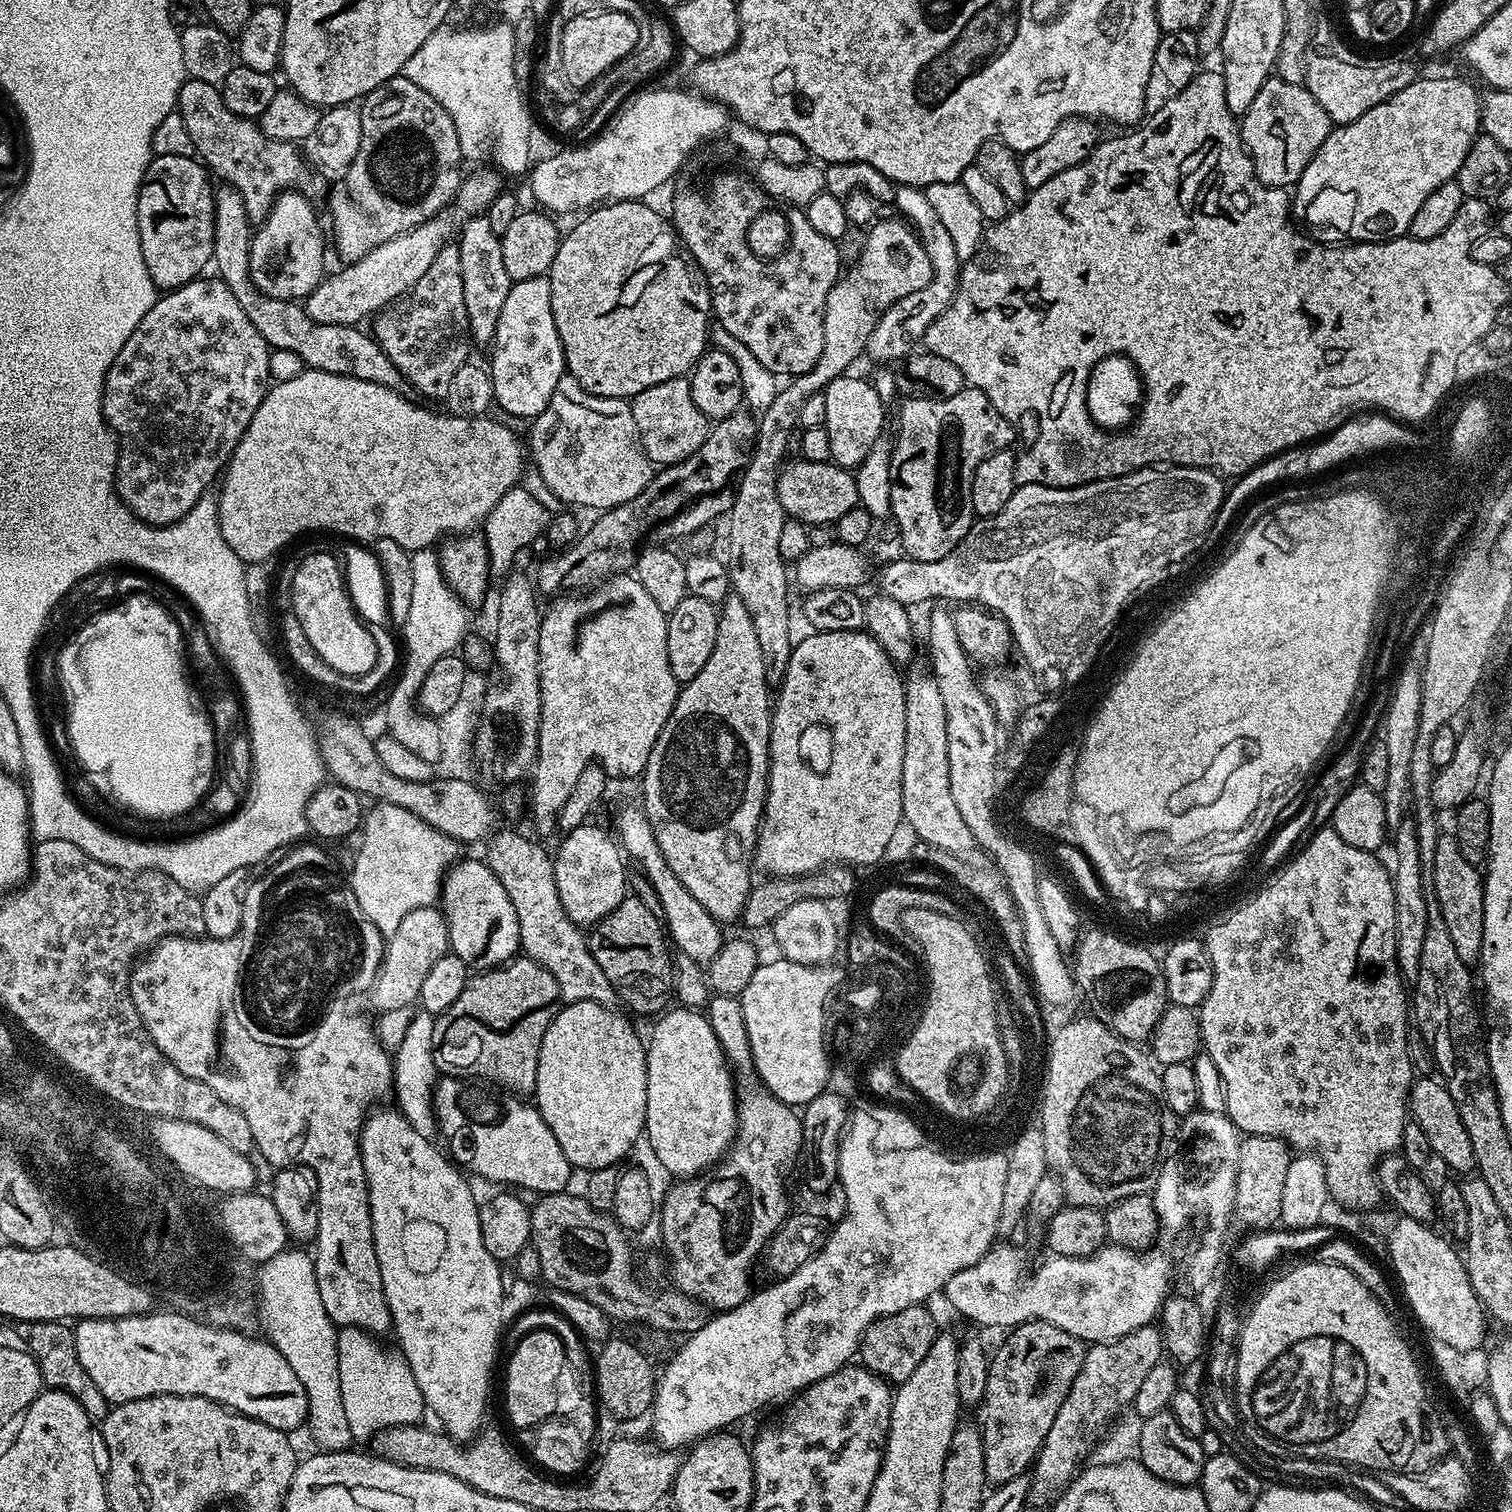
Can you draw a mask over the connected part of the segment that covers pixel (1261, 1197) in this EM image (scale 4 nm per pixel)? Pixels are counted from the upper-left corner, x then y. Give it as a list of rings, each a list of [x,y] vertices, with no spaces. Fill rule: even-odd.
[[[1245,1135],[1241,1139],[1232,1211],[1235,1219],[1240,1219],[1248,1227],[1246,1229],[1271,1229],[1280,1224],[1282,1182],[1286,1182],[1286,1170],[1290,1170],[1293,1155],[1289,1144],[1276,1136]]]

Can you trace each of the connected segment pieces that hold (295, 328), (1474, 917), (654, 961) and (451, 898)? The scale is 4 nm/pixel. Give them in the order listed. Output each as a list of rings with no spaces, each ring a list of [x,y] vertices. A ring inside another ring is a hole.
[[[220,186],[213,195],[214,206],[214,250],[212,264],[215,275],[226,286],[230,286],[230,294],[238,298],[238,306],[246,310],[246,318],[254,322],[254,330],[266,338],[269,349],[294,350],[298,358],[308,368],[316,368],[320,372],[353,376],[366,382],[374,382],[378,386],[386,386],[395,392],[403,393],[406,388],[404,376],[386,358],[382,346],[376,337],[367,331],[359,332],[359,327],[351,324],[330,326],[315,324],[308,317],[307,311],[299,303],[279,300],[267,296],[265,292],[257,292],[250,278],[250,246],[254,235],[253,225],[246,214],[246,206],[238,190],[231,186]],[[216,268],[216,269],[215,269]]]
[[[1442,834],[1436,843],[1436,849],[1434,850],[1434,890],[1442,910],[1442,922],[1446,922],[1446,930],[1450,933],[1451,940],[1454,941],[1458,958],[1462,958],[1462,962],[1466,962],[1470,966],[1479,965],[1480,955],[1482,954],[1482,930],[1486,918],[1484,878],[1477,865],[1466,862],[1466,858],[1462,858],[1462,850],[1458,850],[1455,835]]]
[[[625,898],[618,907],[610,910],[610,914],[606,914],[606,918],[602,918],[586,937],[589,952],[610,980],[610,985],[619,996],[619,1003],[625,1009],[630,1008],[644,1016],[655,1017],[669,1007],[668,999],[672,1000],[674,996],[674,952],[661,917],[654,911],[653,905],[649,904]]]
[[[483,859],[463,860],[448,869],[440,886],[438,907],[448,927],[448,947],[451,955],[462,958],[469,969],[498,968],[521,951],[518,915],[494,870],[490,870]]]

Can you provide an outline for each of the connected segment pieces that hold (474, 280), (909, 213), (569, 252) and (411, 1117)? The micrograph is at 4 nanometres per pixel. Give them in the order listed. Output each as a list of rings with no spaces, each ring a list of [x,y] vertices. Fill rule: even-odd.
[[[486,214],[467,217],[462,232],[458,234],[458,279],[463,283],[463,302],[466,307],[469,339],[476,345],[491,345],[497,332],[499,315],[503,303],[514,283],[508,276],[502,259],[501,237],[494,234]]]
[[[899,185],[892,202],[899,210],[897,213],[907,220],[922,242],[934,273],[931,282],[927,283],[922,290],[906,294],[905,298],[895,300],[886,311],[881,312],[865,348],[867,357],[876,360],[875,363],[878,364],[892,364],[901,361],[915,349],[929,326],[937,320],[938,315],[949,308],[950,302],[956,296],[957,282],[960,280],[962,267],[962,261],[955,253],[951,235],[947,233],[947,229],[943,228],[943,223],[939,221],[935,209],[931,208],[923,189]],[[894,360],[896,361],[892,362]]]
[[[634,199],[602,203],[579,218],[581,220],[569,232],[563,233],[558,254],[554,254],[554,262],[546,274],[550,282],[550,310],[554,310],[554,326],[558,326],[567,375],[573,376],[590,394],[619,400],[642,394],[642,390],[650,390],[650,386],[658,386],[658,382],[670,382],[670,378],[679,376],[687,377],[710,344],[712,295],[704,271],[680,243],[680,237],[676,235],[669,217],[665,213],[663,216],[662,213],[655,212],[643,199]]]
[[[420,1010],[413,1015],[410,1027],[402,1041],[402,1046],[394,1054],[392,1075],[394,1077],[395,1107],[404,1115],[406,1122],[418,1130],[418,1134],[429,1138],[438,1132],[436,1110],[432,1102],[432,1093],[436,1091],[438,1073],[434,1066],[432,1039],[434,1038],[434,1018],[429,1012]]]

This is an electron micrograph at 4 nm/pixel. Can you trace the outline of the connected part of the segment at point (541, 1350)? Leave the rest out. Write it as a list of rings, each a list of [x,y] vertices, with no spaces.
[[[538,1330],[526,1333],[515,1342],[516,1349],[504,1372],[504,1412],[516,1430],[523,1430],[541,1424],[557,1407],[556,1383],[560,1380],[560,1371],[565,1371],[566,1361],[558,1334]]]

